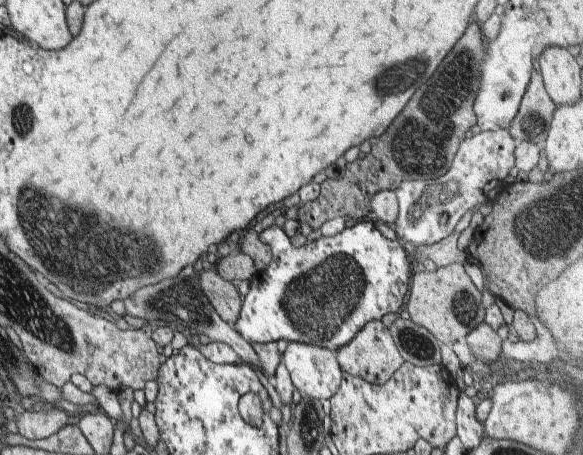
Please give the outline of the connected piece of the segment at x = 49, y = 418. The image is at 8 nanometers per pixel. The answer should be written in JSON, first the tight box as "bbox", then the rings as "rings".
{"bbox":[16,406,69,439],"rings":[[[51,406],[38,412],[25,411],[16,418],[17,431],[27,439],[45,439],[65,427],[69,417],[67,411]]]}

